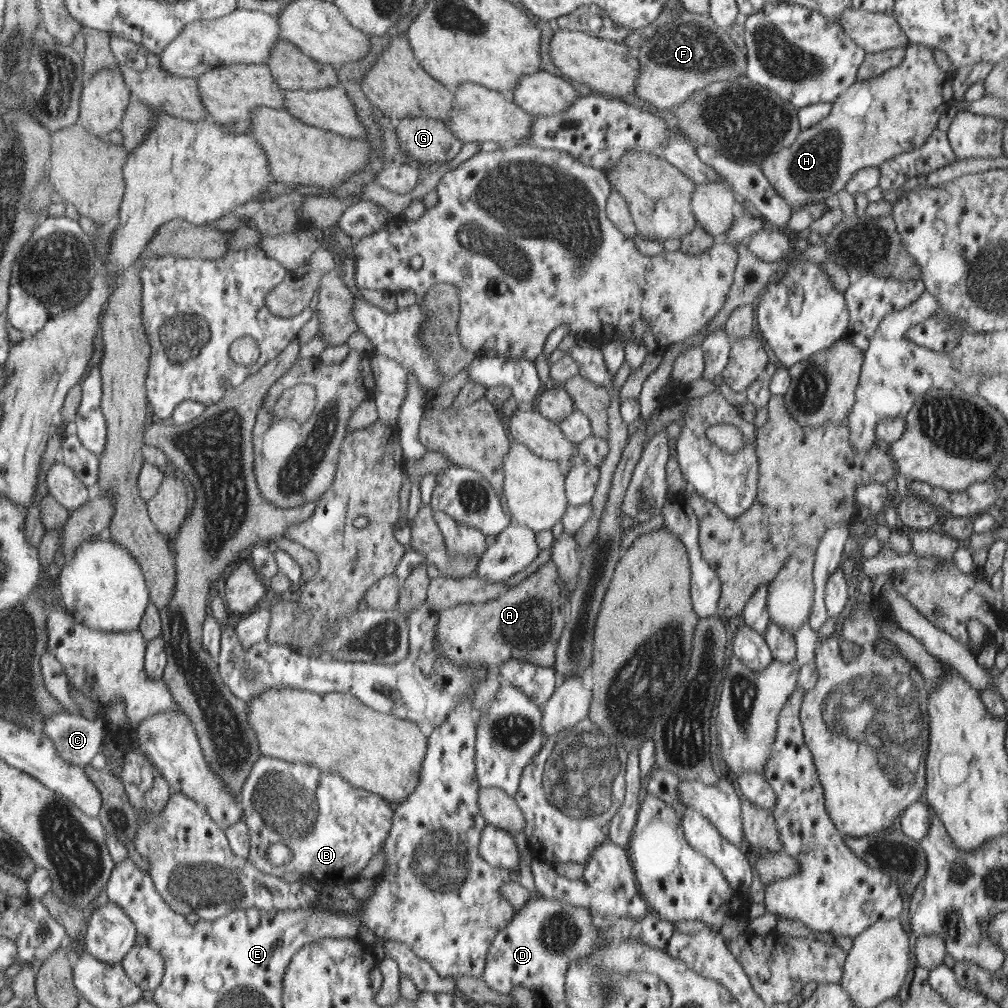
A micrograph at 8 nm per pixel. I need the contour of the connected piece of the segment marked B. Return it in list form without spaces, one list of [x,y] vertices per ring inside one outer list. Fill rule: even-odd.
[[[262,757],[256,760],[251,776],[243,786],[240,804],[249,832],[250,853],[248,861],[260,869],[258,856],[264,858],[266,848],[272,842],[289,846],[294,858],[291,860],[294,872],[316,878],[319,882],[349,882],[360,876],[368,860],[378,854],[387,842],[392,828],[392,808],[383,797],[366,789],[355,788],[344,780],[342,774],[323,771],[315,765]]]

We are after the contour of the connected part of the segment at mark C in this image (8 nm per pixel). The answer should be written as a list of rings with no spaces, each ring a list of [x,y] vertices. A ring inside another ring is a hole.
[[[54,714],[46,716],[41,731],[52,738],[64,761],[86,767],[99,753],[107,736],[108,721],[101,718],[91,722],[80,715]]]

